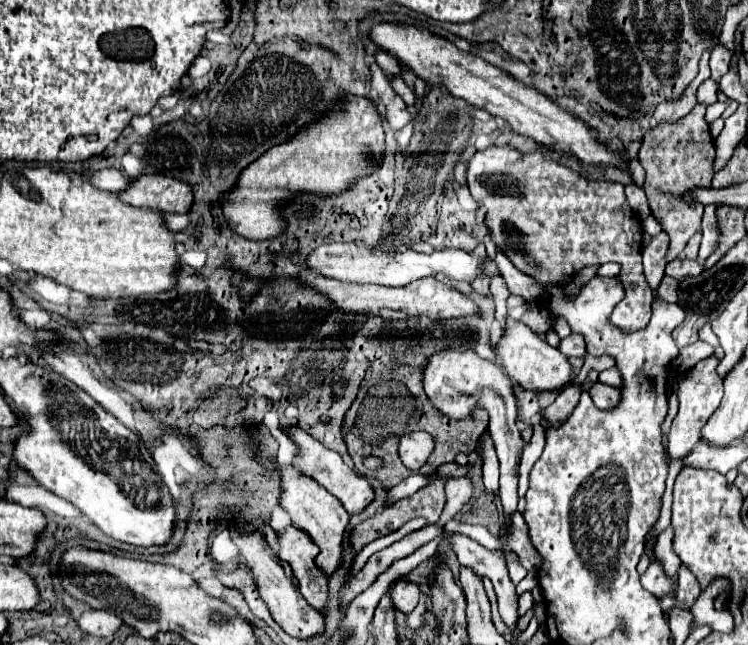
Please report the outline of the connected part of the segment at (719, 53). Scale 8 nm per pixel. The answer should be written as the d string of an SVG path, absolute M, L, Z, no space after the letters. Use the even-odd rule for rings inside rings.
M722 45L712 51L712 55L710 55L710 69L712 69L712 79L714 79L716 85L720 85L722 75L726 75L728 63L730 63L730 55L728 55L728 51Z

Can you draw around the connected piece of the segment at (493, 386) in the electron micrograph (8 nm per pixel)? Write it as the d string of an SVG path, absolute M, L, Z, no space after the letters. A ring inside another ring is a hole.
M442 351L428 359L424 369L424 389L438 411L452 419L464 419L474 407L484 407L490 413L488 431L494 439L494 447L500 459L500 501L504 509L504 521L500 527L500 537L506 537L512 527L512 515L518 505L518 467L522 457L524 441L516 427L516 397L510 387L510 379L502 373L498 365L478 357L474 351Z

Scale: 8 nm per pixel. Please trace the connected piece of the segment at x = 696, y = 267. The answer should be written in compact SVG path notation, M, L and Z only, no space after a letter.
M676 259L668 263L668 275L674 279L686 279L686 277L698 277L704 271L704 267L696 261L682 261Z

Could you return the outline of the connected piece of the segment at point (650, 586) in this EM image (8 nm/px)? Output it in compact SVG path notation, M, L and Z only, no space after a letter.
M652 543L652 563L650 563L650 567L646 569L646 573L642 575L642 585L644 585L652 595L656 595L658 599L662 599L662 597L666 597L666 595L676 595L678 581L666 575L666 571L662 569L658 557L654 555L654 545L656 545L656 543Z

